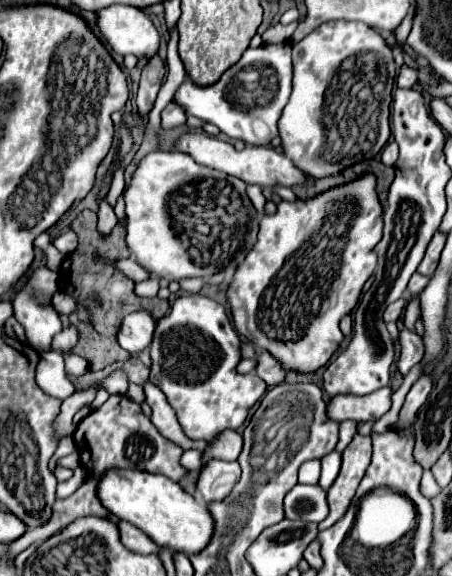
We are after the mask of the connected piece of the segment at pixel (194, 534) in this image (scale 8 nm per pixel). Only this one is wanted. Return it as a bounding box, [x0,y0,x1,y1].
[97,469,211,555]

